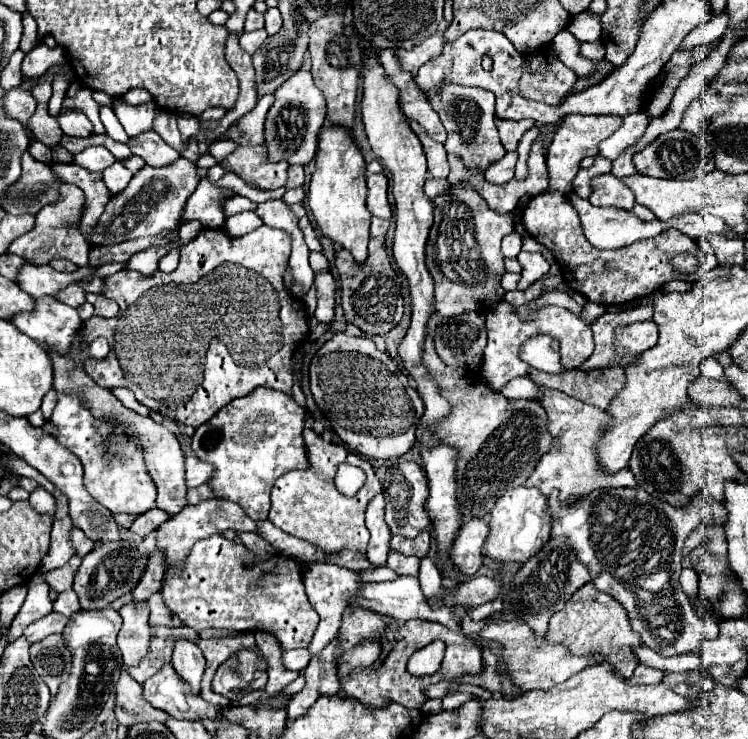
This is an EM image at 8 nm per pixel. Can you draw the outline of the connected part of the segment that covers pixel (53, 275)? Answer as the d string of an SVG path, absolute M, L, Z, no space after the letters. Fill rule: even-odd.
M29 262L23 264L23 268L17 276L17 284L21 286L21 290L25 290L35 300L41 296L55 296L59 290L67 288L75 280L79 280L77 272L73 272L73 274L57 272L49 264L47 266L33 266Z

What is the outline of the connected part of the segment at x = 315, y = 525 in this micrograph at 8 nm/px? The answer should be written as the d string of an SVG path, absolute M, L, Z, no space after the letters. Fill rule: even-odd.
M311 428L303 430L303 440L307 454L311 456L311 470L289 470L277 478L271 492L269 520L283 532L311 542L325 556L335 556L343 550L365 556L369 542L369 532L365 528L365 506L375 494L381 492L381 482L377 480L373 466L339 444L323 442L323 438L319 438ZM341 462L355 464L367 472L367 486L363 486L363 490L351 498L339 496L335 490L334 478Z

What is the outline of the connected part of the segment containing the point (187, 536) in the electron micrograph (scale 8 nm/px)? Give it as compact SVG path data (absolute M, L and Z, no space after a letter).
M207 498L195 506L185 506L177 516L173 516L165 524L161 524L161 528L157 530L157 548L161 548L167 554L167 566L179 564L197 540L209 538L211 534L217 534L217 532L225 532L229 528L237 530L237 532L241 532L241 530L255 532L255 522L249 520L249 516L243 512L241 506L237 506L229 500L221 500L221 498Z

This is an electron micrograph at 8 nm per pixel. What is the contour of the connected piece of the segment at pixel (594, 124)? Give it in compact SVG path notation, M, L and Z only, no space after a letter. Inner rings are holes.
M573 114L567 116L561 126L557 128L553 142L549 146L549 178L559 180L559 192L571 194L573 190L573 178L579 170L579 162L585 156L597 156L597 144L611 136L621 126L621 116L581 116Z

